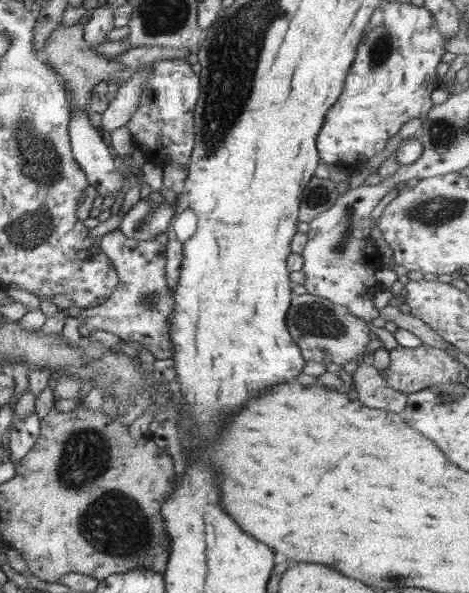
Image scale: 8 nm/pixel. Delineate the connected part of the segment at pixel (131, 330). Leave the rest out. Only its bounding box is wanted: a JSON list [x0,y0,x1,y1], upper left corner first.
[67,229,175,359]

